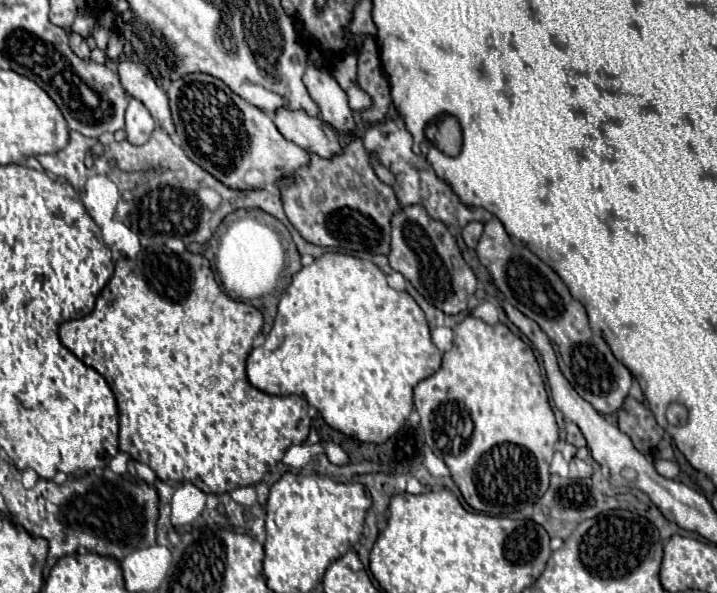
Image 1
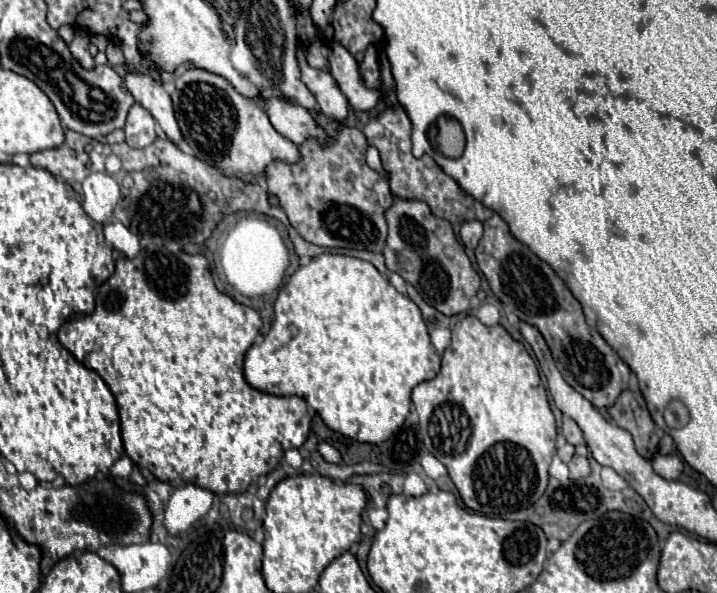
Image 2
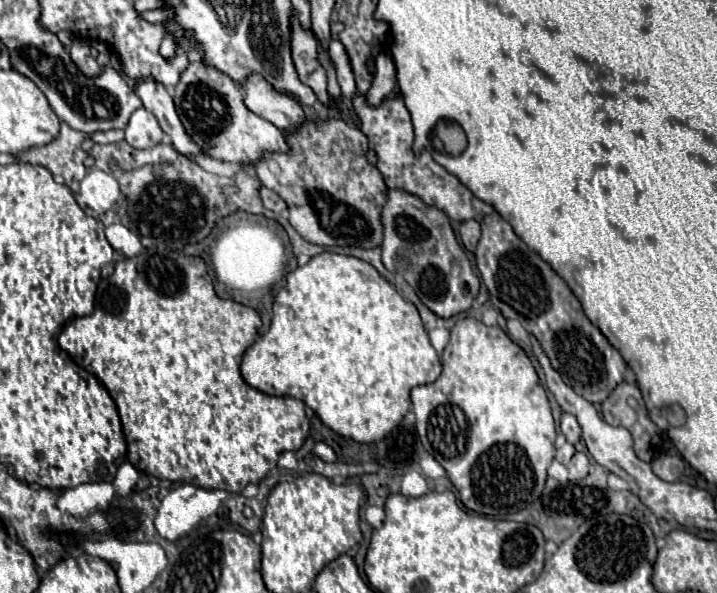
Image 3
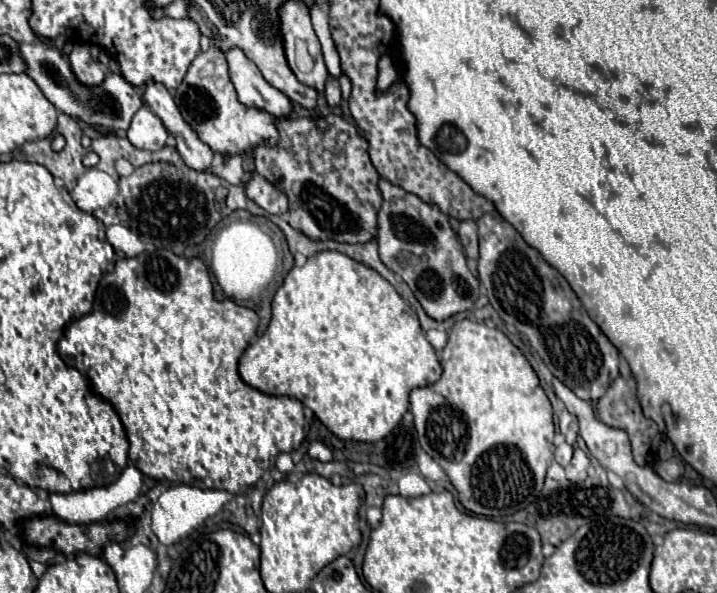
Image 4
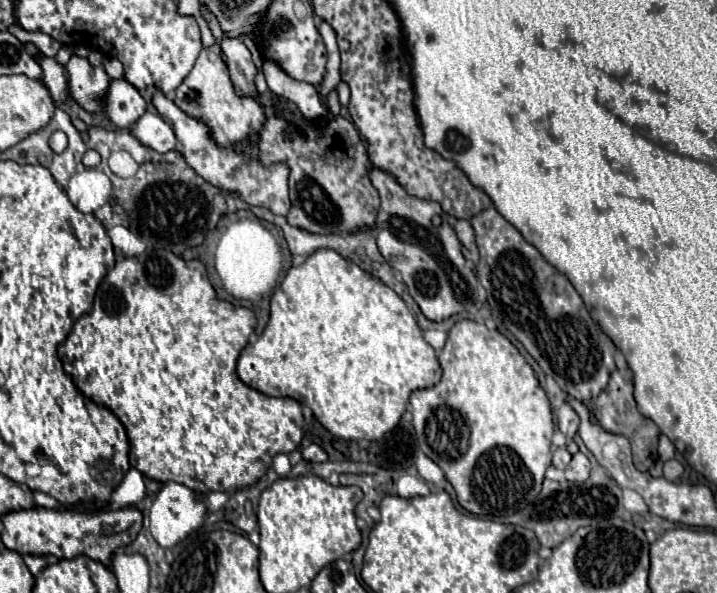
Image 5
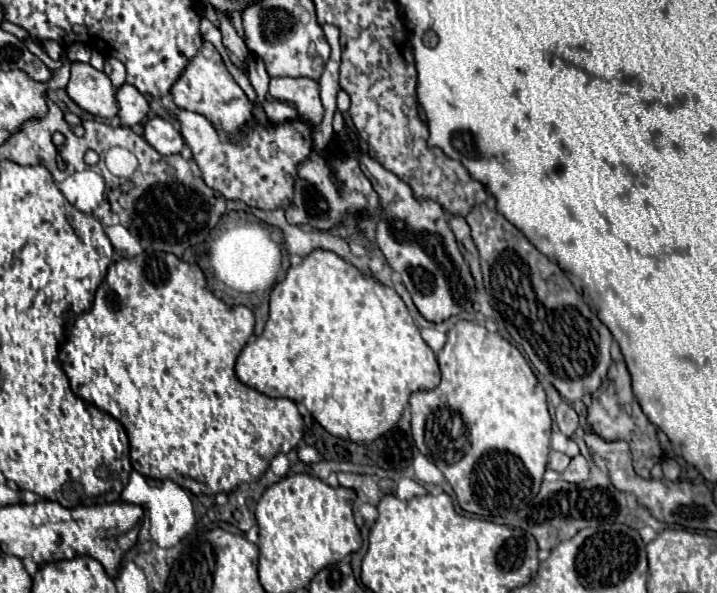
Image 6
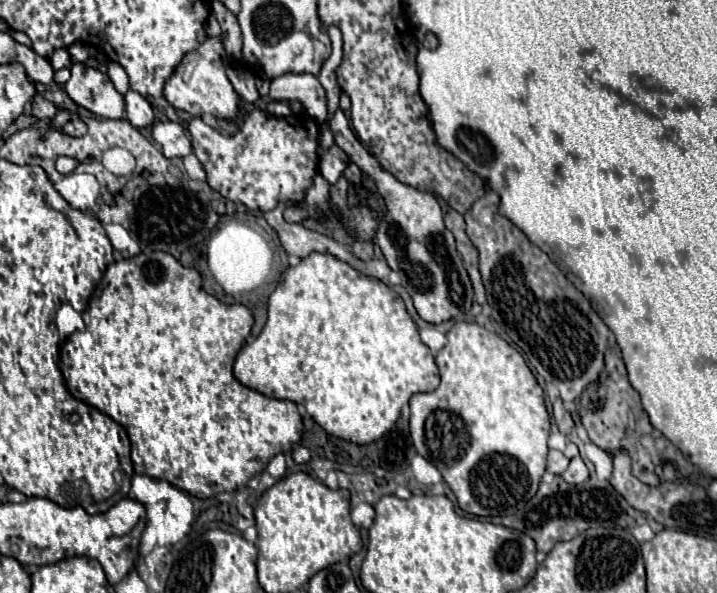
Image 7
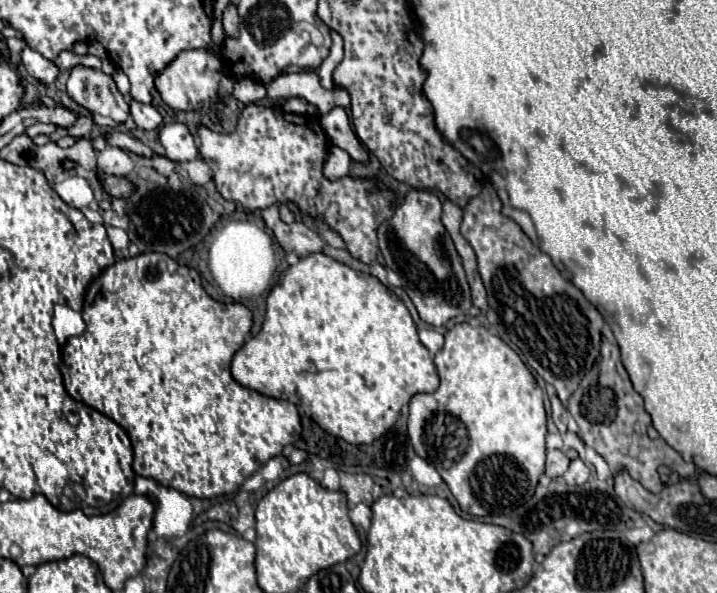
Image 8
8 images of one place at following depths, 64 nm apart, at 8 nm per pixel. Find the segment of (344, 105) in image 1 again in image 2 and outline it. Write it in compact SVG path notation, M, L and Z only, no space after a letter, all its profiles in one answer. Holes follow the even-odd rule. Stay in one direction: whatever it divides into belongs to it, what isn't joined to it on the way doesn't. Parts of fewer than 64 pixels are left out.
M300 46L298 48L298 54L296 54L298 64L300 64L300 70L302 70L302 82L314 94L314 98L320 104L320 110L326 116L330 116L330 118L334 118L338 122L344 122L346 112L348 112L348 100L346 100L346 96L338 90L336 80L328 72L308 66L306 52L308 50L304 46Z

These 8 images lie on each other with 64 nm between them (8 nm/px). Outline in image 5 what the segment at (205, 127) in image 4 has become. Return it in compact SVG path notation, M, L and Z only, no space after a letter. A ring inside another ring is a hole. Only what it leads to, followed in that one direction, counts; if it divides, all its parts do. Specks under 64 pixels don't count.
M203 4L200 6L200 11L208 22L216 41L211 48L202 48L202 52L200 52L194 68L182 80L182 84L176 88L176 100L174 102L186 114L204 120L210 126L210 130L212 130L212 138L220 146L230 146L234 142L240 142L240 140L256 134L262 128L262 124L264 124L266 118L264 118L264 112L262 112L260 104L254 98L236 94L234 84L232 84L232 78L228 76L228 68L222 62L222 31L217 19Z

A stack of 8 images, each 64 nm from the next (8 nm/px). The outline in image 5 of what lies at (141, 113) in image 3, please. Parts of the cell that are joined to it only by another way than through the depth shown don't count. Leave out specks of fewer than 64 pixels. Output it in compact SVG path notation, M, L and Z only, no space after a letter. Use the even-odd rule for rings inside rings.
M146 112L132 128L132 134L148 148L166 154L176 148L178 140L176 134L172 132L172 126L158 114Z

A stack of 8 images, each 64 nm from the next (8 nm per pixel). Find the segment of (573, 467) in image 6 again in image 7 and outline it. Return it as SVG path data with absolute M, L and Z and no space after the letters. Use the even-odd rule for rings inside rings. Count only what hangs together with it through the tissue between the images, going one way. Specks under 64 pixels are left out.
M580 456L572 458L570 460L570 466L566 468L566 472L562 474L562 478L568 482L568 484L582 484L588 480L588 468L586 464L582 462Z

